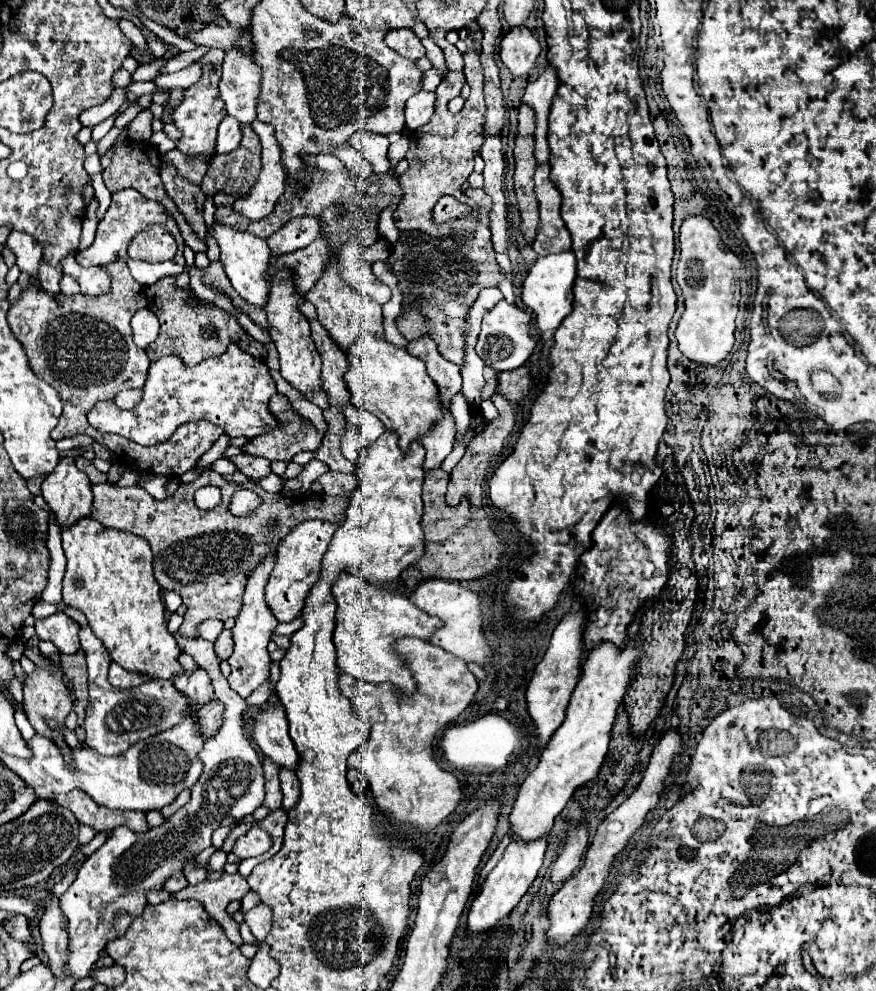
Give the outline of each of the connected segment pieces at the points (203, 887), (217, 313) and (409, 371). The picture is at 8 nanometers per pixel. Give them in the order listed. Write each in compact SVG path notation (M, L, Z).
M222 874L218 880L206 880L196 886L186 886L180 892L174 892L172 898L176 900L186 900L186 898L196 898L202 902L212 918L220 922L224 928L226 936L236 944L242 946L242 936L238 932L238 922L232 920L232 916L226 912L226 904L232 900L242 900L242 896L250 890L246 878L240 874Z
M174 276L164 278L160 282L156 282L154 286L148 286L146 298L148 298L148 308L158 316L160 320L160 336L148 346L146 354L152 362L156 362L162 356L178 356L182 358L182 362L186 366L194 366L200 364L200 360L208 360L210 356L218 356L222 352L226 352L228 344L238 344L242 350L250 352L254 358L258 360L266 360L266 348L262 342L254 340L240 324L238 320L228 314L222 308L216 306L188 306L186 298L188 298L188 290L176 290L174 288Z
M362 332L348 350L348 372L344 376L346 388L352 396L352 404L378 416L386 430L400 436L400 448L410 450L410 442L422 438L432 424L440 418L436 402L436 382L428 376L420 358L408 354L406 348L394 346L384 338L376 338L370 332Z

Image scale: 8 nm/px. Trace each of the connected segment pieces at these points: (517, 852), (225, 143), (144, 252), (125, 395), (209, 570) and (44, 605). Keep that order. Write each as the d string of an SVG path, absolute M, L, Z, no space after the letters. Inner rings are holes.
M510 834L504 836L500 846L494 850L492 858L480 872L480 880L478 880L480 892L468 912L468 934L480 934L484 930L496 928L498 922L506 918L514 910L514 906L520 902L520 898L526 894L526 890L530 888L532 880L536 878L542 866L544 852L546 852L546 838L536 842L520 842L510 838L512 838Z
M226 116L218 126L218 138L216 138L216 154L226 154L238 148L240 144L240 124L232 116Z
M162 224L142 230L128 248L128 256L134 260L170 260L175 254L176 240Z
M124 390L124 392L118 392L118 396L114 398L118 408L124 408L124 410L132 410L140 400L142 400L142 390Z
M204 470L200 478L188 484L180 484L172 498L156 500L146 490L138 486L120 488L112 484L96 484L92 486L94 504L90 518L100 522L106 528L116 528L122 532L130 532L148 540L154 552L154 576L162 590L180 592L188 612L184 615L179 632L188 637L198 637L197 628L208 618L234 618L242 608L242 592L246 586L248 572L258 566L262 554L278 548L280 540L300 522L320 518L342 524L344 512L348 506L346 498L332 498L326 494L308 494L308 500L298 496L280 498L278 494L256 492L260 496L260 506L248 516L234 516L230 512L230 500L236 490L252 490L256 492L254 482L230 484L222 480L214 470ZM202 486L218 486L222 500L212 510L200 510L194 502L194 492ZM270 520L276 520L276 526L270 528Z
M45 601L38 602L32 611L32 616L37 619L46 618L52 614L54 614L54 604Z

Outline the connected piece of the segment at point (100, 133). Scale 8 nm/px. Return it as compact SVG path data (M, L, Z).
M116 116L106 118L106 120L104 120L104 122L100 122L98 126L94 126L94 128L92 128L92 140L102 140L102 138L104 138L104 134L114 126L114 118L116 118Z

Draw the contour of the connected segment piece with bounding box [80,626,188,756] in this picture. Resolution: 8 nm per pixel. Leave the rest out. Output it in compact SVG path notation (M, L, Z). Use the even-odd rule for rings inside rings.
M88 626L80 628L80 644L86 654L88 690L90 690L90 698L88 698L88 706L86 706L86 724L84 724L84 728L86 728L84 744L86 746L94 748L96 752L100 752L104 756L122 754L132 744L136 744L148 736L154 736L158 732L164 732L168 728L174 728L182 720L182 712L188 706L186 704L188 698L182 696L172 686L172 682L148 682L148 684L128 688L128 690L114 688L108 682L110 656Z

